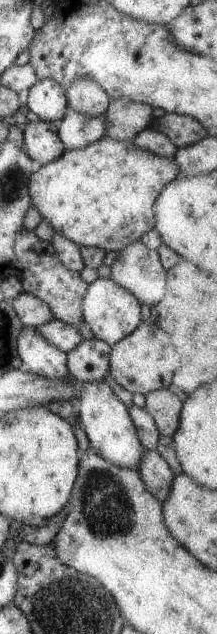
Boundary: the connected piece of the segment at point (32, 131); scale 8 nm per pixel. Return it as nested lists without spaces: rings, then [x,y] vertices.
[[[38,120],[27,122],[23,149],[35,162],[45,166],[57,160],[66,148],[57,134],[57,124]]]

